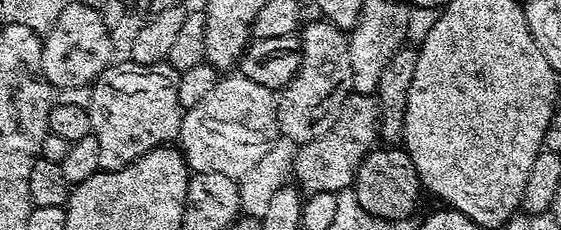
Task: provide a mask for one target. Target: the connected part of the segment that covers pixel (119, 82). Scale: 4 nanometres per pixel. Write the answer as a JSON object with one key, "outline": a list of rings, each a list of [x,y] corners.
{"outline":[[[110,69],[94,79],[88,92],[89,130],[99,141],[99,165],[103,171],[114,171],[131,165],[139,157],[157,147],[172,144],[179,133],[183,109],[179,105],[177,85],[161,69],[132,69],[133,71],[116,71]]]}

